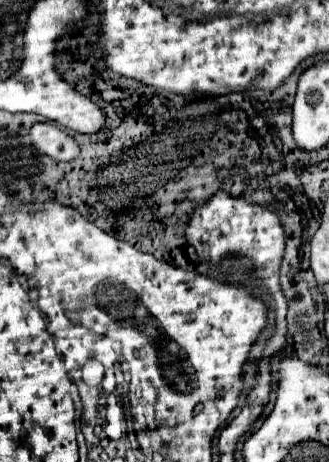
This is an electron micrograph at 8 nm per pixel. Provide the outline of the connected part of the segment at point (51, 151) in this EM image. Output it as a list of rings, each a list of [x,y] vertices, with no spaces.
[[[50,122],[34,124],[30,130],[30,138],[40,152],[54,160],[74,160],[80,154],[74,138]]]

